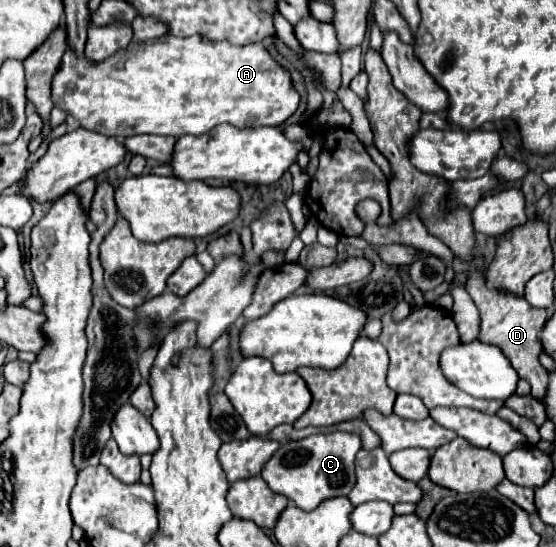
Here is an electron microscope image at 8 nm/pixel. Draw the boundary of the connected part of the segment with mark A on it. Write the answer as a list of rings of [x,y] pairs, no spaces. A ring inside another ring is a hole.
[[[194,34],[188,38],[164,36],[152,42],[130,44],[126,52],[122,50],[102,62],[90,62],[86,56],[76,56],[68,48],[52,78],[52,102],[56,108],[74,116],[82,128],[124,140],[134,134],[200,136],[224,122],[238,128],[280,126],[296,112],[300,96],[292,88],[288,72],[268,56],[260,42],[234,46],[226,40],[216,42]]]

